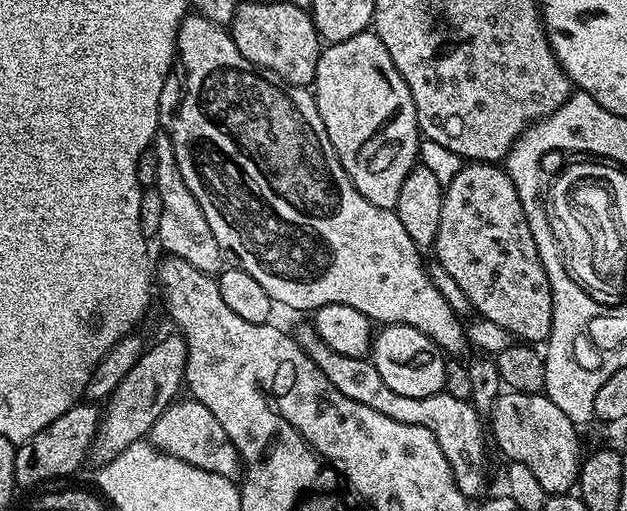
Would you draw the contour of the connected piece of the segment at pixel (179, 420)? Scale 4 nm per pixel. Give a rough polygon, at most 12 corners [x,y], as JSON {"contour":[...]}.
{"contour":[[180,398],[154,422],[150,443],[227,480],[240,455],[218,418]]}

